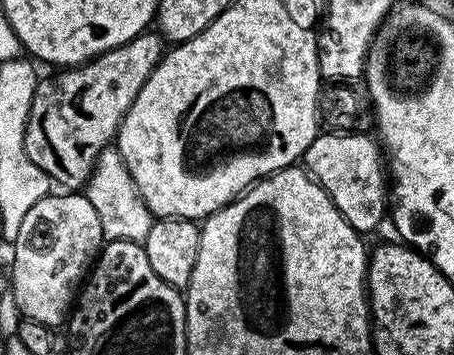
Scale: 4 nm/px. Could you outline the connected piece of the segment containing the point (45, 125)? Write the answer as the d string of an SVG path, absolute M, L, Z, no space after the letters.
M143 33L137 35L132 41L128 41L124 45L120 45L111 51L105 51L103 55L98 55L91 59L89 63L83 63L81 67L71 67L69 69L59 70L57 73L50 75L39 82L35 89L35 96L32 97L31 112L28 113L26 132L24 133L24 149L27 150L28 157L32 159L48 175L55 184L63 183L66 189L82 189L85 188L86 182L90 180L90 174L94 172L94 163L100 157L100 153L104 148L111 146L115 142L118 134L118 127L122 123L123 117L128 113L128 109L132 105L132 101L136 101L136 93L140 93L140 89L144 89L144 81L148 81L148 77L156 69L156 65L161 61L164 54L164 39L161 34Z

